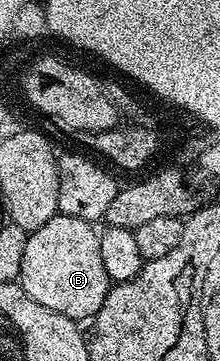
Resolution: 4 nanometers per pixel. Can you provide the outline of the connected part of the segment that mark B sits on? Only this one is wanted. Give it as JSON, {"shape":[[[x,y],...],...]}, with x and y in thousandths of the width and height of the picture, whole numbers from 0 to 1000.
{"shape":[[[255,596],[223,615],[195,615],[177,637],[127,645],[105,681],[105,726],[86,784],[95,801],[177,848],[214,848],[214,859],[250,859],[250,870],[286,870],[305,881],[382,892],[386,884],[436,878],[468,825],[491,814],[505,778],[486,748],[468,748],[468,704],[450,704],[459,657],[445,634],[409,612]]]}

